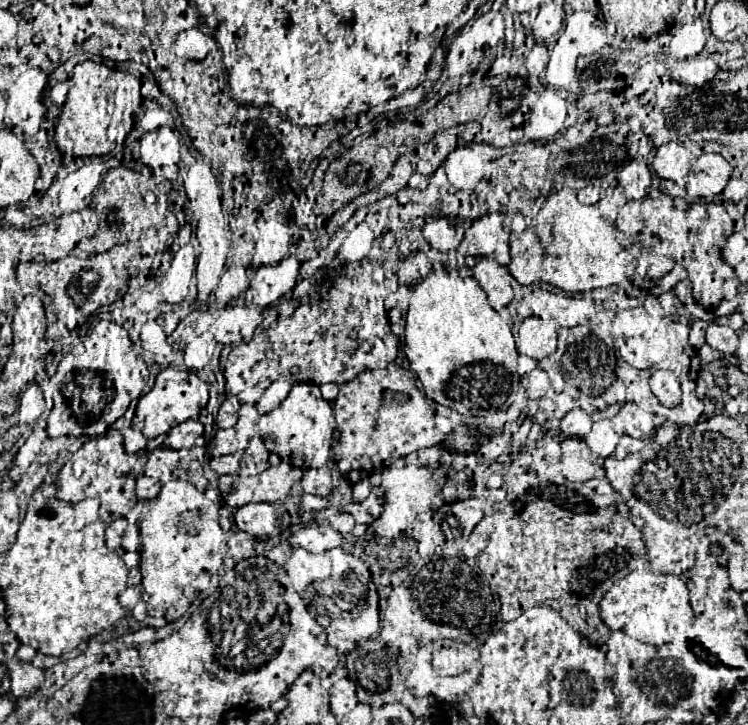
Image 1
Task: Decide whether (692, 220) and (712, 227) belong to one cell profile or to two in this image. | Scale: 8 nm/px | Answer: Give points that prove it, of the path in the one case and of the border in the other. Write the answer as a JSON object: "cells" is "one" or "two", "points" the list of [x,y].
{"cells":"one","points":[[702,222]]}

